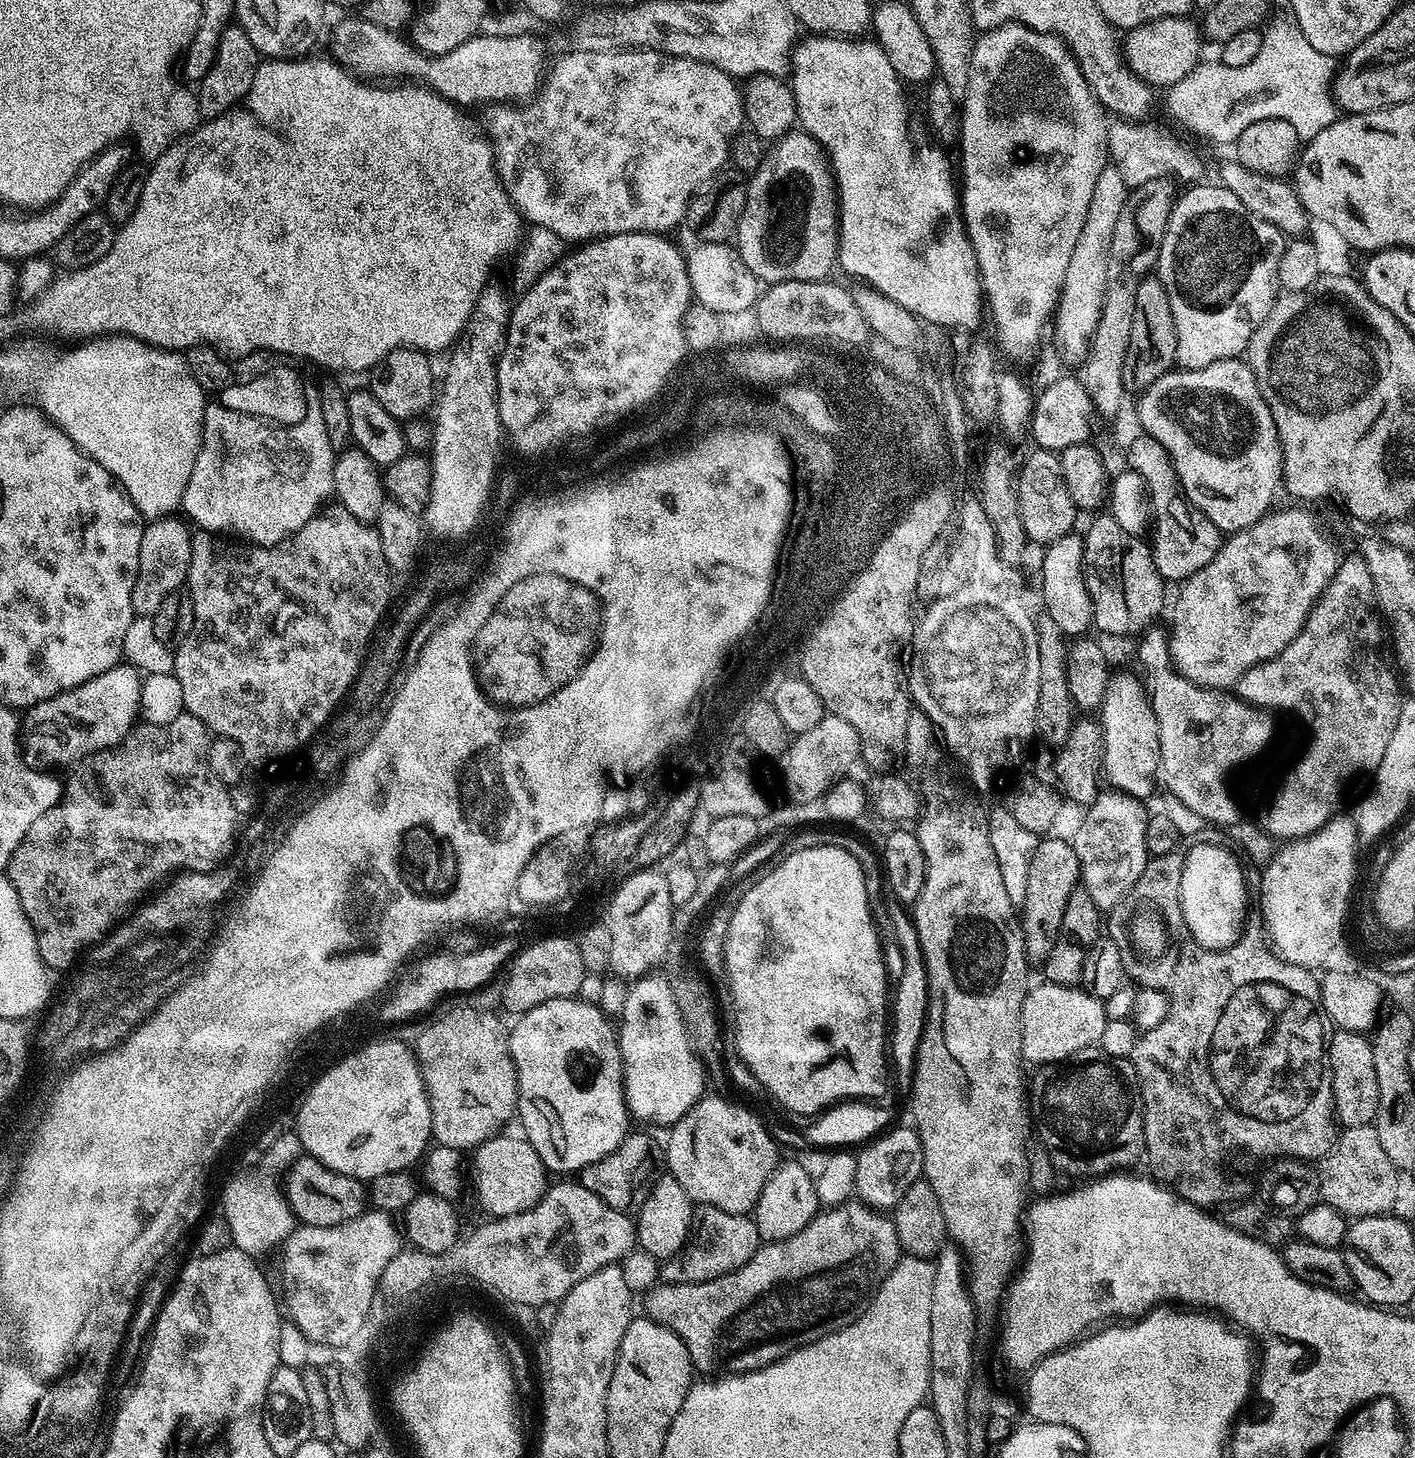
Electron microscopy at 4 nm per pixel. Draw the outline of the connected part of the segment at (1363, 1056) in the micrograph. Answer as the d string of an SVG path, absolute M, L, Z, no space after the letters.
M1333 1031L1328 1037L1328 1070L1332 1074L1335 1119L1344 1128L1372 1124L1378 1110L1378 1080L1374 1075L1371 1039L1363 1032Z

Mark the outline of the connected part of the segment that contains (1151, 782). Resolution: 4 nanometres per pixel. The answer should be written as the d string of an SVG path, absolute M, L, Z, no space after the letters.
M1113 675L1104 696L1102 727L1104 729L1103 775L1113 789L1146 801L1157 791L1160 771L1160 727L1150 706L1144 685L1135 675Z

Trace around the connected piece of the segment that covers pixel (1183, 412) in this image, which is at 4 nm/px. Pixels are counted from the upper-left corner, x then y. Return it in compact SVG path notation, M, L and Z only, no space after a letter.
M1243 359L1219 360L1205 368L1173 370L1162 378L1158 378L1151 386L1139 393L1137 400L1140 401L1136 404L1136 416L1140 419L1141 426L1144 427L1141 428L1143 435L1154 438L1154 442L1158 442L1162 446L1162 450L1166 450L1166 454L1170 456L1170 462L1178 474L1185 496L1195 508L1202 514L1206 514L1206 518L1210 518L1210 522L1214 522L1214 526L1220 528L1221 533L1241 532L1243 528L1254 526L1254 522L1258 522L1268 515L1273 507L1272 499L1276 496L1276 488L1278 492L1282 484L1282 450L1278 432L1274 426L1274 418L1270 414L1270 406L1266 406L1266 402L1258 390L1258 382Z

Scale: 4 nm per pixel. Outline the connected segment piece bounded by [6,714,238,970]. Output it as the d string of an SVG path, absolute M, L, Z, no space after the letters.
M183 714L172 722L166 723L166 725L141 723L139 726L133 727L128 737L121 744L115 744L113 748L95 752L76 761L74 767L69 771L73 772L69 774L68 780L66 776L66 783L63 785L60 800L53 808L46 810L46 814L42 814L42 818L37 818L34 826L30 826L30 830L26 830L26 838L22 838L18 850L14 850L6 869L8 880L18 894L18 902L22 902L22 910L32 924L32 929L36 931L38 950L45 968L49 970L68 968L77 959L76 964L82 956L80 951L83 948L88 950L99 945L108 933L145 899L144 892L149 891L148 893L151 893L153 891L151 888L155 884L161 883L160 885L163 885L169 877L176 873L211 872L221 867L229 859L229 857L227 858L228 855L233 855L238 844L238 828L236 832L238 815L231 801L230 788L211 772L208 765L208 754L213 741L213 733L202 721Z

